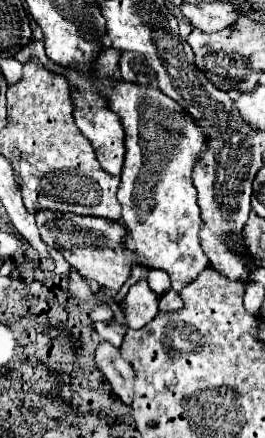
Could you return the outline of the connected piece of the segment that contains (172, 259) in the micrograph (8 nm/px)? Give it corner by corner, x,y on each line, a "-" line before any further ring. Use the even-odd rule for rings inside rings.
120,82
106,86
102,94
110,98
110,108
122,118
122,126
126,128
126,160
118,190
122,224
126,224
130,232
126,246
142,256
142,264
148,268
166,270
172,278
172,288
180,292
208,266
198,244
202,218
192,182
192,172
208,148
208,136
178,102
158,88

